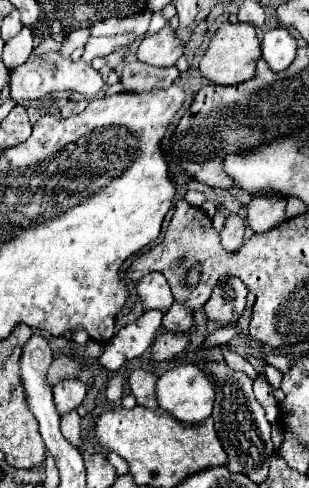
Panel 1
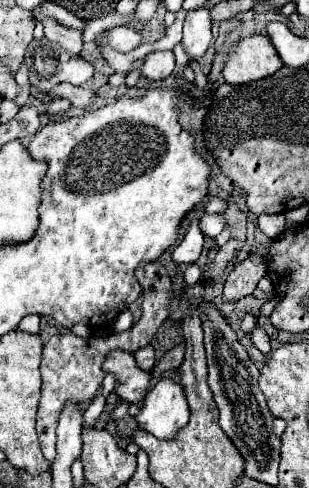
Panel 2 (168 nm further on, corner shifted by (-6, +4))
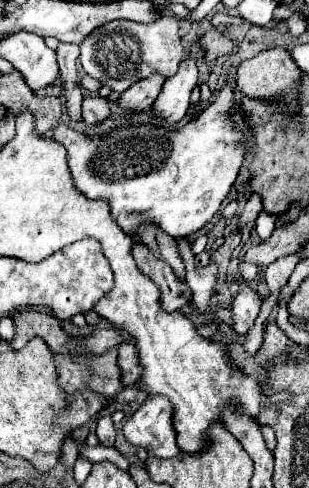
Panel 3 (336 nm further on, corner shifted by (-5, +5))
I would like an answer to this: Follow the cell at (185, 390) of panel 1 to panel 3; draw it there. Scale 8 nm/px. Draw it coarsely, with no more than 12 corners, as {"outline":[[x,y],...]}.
{"outline":[[147,397],[123,425],[131,445],[179,455],[171,403]]}

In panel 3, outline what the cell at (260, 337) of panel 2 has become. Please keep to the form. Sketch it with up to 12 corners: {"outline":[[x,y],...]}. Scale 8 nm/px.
{"outline":[[243,283],[231,301],[237,335],[245,335],[261,309],[259,291]]}

